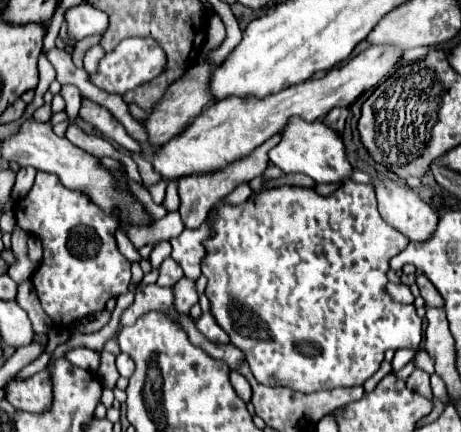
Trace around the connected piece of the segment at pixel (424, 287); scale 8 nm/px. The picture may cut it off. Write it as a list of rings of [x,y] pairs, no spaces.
[[[418,275],[416,285],[426,301],[426,307],[444,307],[444,299],[440,299],[440,293],[436,291],[436,287],[432,287],[432,283],[424,275]]]

